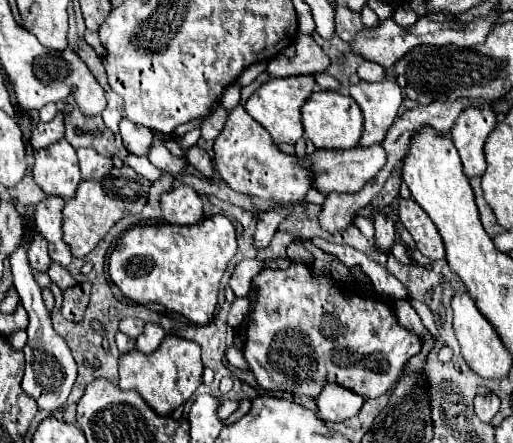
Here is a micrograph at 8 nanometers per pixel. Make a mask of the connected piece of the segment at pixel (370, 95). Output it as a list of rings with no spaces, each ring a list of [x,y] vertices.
[[[385,74],[381,82],[359,82],[349,86],[351,98],[359,104],[365,126],[359,146],[373,146],[383,140],[389,126],[397,118],[397,110],[403,102],[403,92],[391,74]]]

